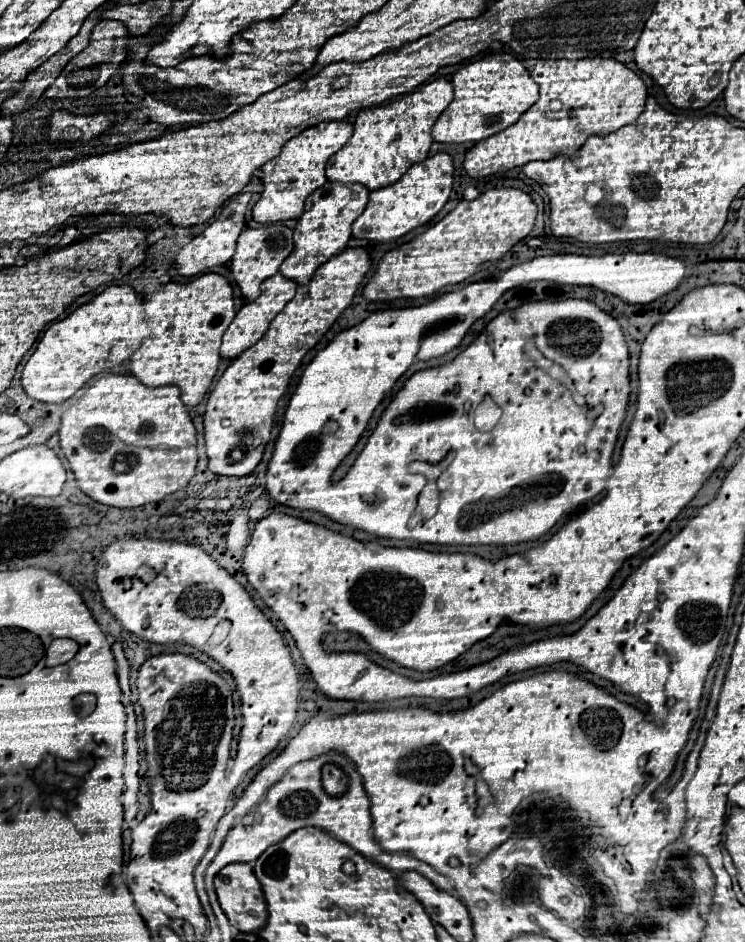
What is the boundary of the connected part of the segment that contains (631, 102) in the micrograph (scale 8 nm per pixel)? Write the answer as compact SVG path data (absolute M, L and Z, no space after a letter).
M614 58L538 60L530 76L540 86L538 102L516 124L466 152L464 170L470 178L484 178L532 160L550 160L558 154L572 156L590 136L610 134L620 126L636 122L644 112L646 86L642 78Z

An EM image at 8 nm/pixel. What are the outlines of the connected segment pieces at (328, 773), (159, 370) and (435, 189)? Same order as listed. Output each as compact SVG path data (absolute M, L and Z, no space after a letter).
M326 764L322 768L322 784L330 796L340 796L348 788L348 776L334 764Z
M214 272L196 276L190 282L170 282L166 286L162 286L158 292L150 294L144 298L144 318L150 326L150 338L144 340L144 344L134 352L134 356L130 358L130 372L144 384L150 388L156 386L178 386L182 392L182 402L190 408L196 406L204 400L214 374L218 370L220 364L220 342L222 342L222 334L226 332L228 324L234 320L236 310L234 310L234 300L232 300L232 286L230 282Z
M444 152L428 156L424 162L408 168L408 172L394 184L374 190L364 212L352 224L354 238L366 238L376 242L392 242L410 230L432 220L442 206L446 204L454 182L454 166L452 158Z

